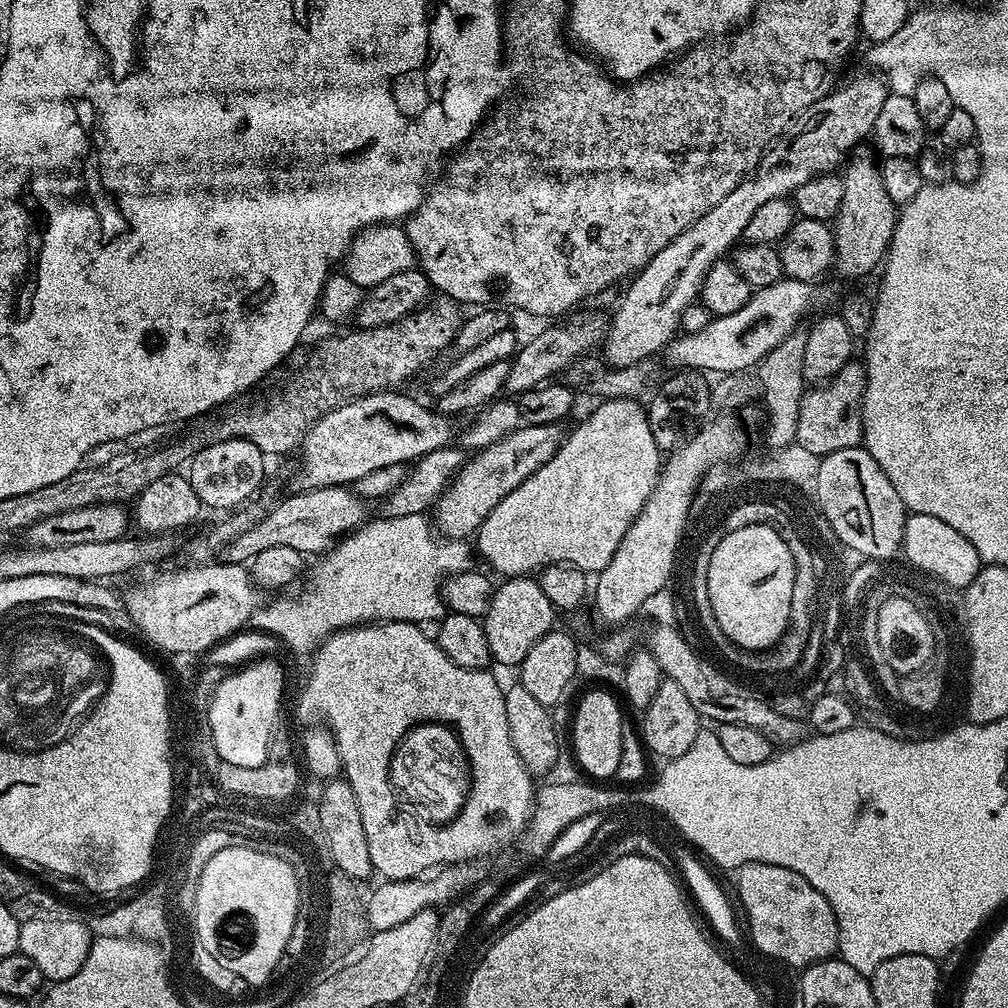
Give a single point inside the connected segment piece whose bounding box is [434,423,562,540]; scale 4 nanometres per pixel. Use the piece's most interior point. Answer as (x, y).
(498, 469)

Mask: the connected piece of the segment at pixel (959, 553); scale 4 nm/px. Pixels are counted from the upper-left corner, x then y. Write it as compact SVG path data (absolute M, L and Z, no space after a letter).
M917 512L905 519L902 556L909 560L908 564L917 573L924 573L933 581L940 581L955 590L968 588L982 567L978 550L974 550L974 546L970 546L970 542L962 538L954 526L946 526L942 518L930 518L930 514Z

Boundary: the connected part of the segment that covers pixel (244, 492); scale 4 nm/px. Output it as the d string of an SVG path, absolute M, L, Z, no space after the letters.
M243 438L231 440L213 439L199 449L192 457L186 468L186 475L194 494L198 494L201 505L208 508L228 508L224 510L236 510L247 505L248 500L260 488L264 480L264 453L254 446L254 442Z

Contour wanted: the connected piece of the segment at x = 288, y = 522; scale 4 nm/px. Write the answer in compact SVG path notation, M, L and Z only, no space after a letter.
M347 487L315 488L309 492L293 491L291 495L281 504L274 505L269 516L261 515L243 534L224 545L223 563L247 565L258 554L262 554L262 550L270 550L270 546L290 546L305 554L325 554L365 523L365 501Z

